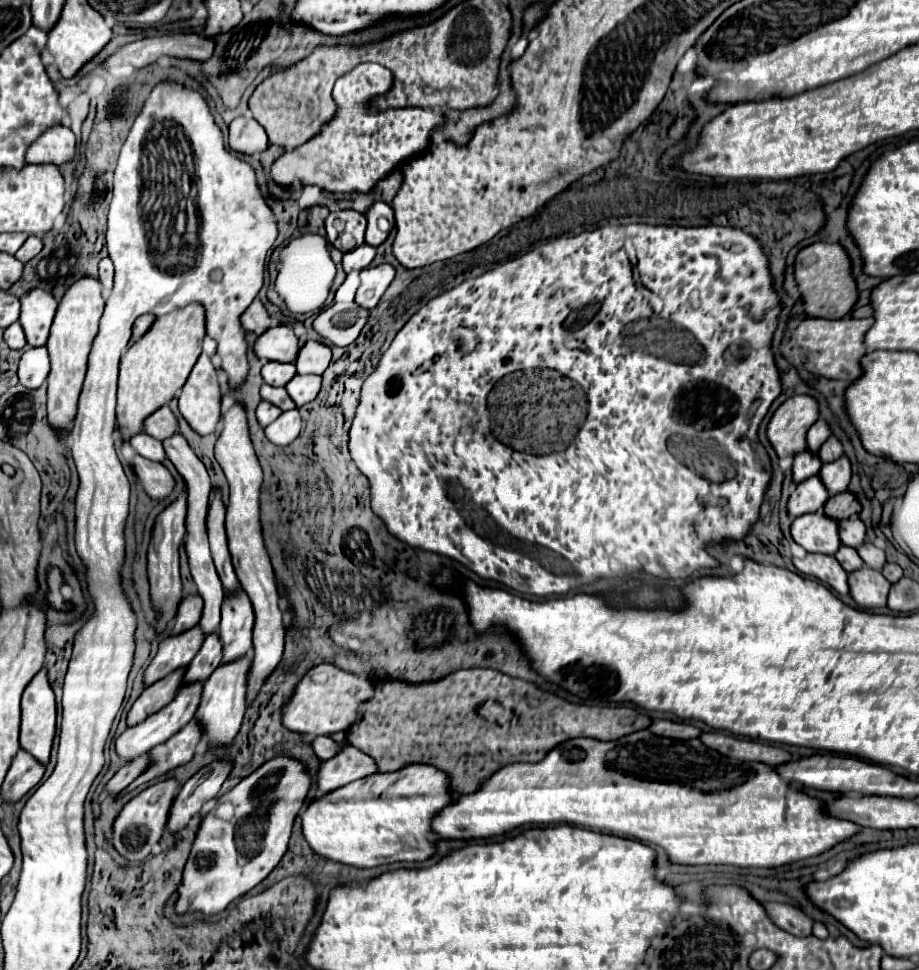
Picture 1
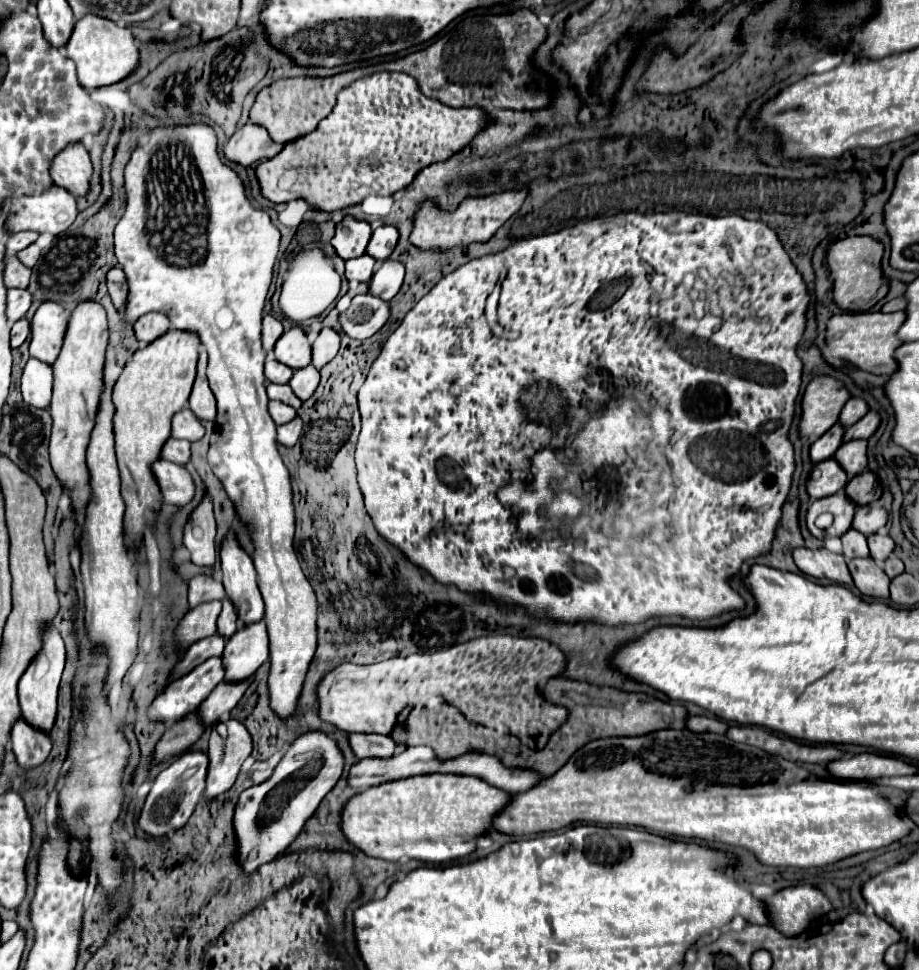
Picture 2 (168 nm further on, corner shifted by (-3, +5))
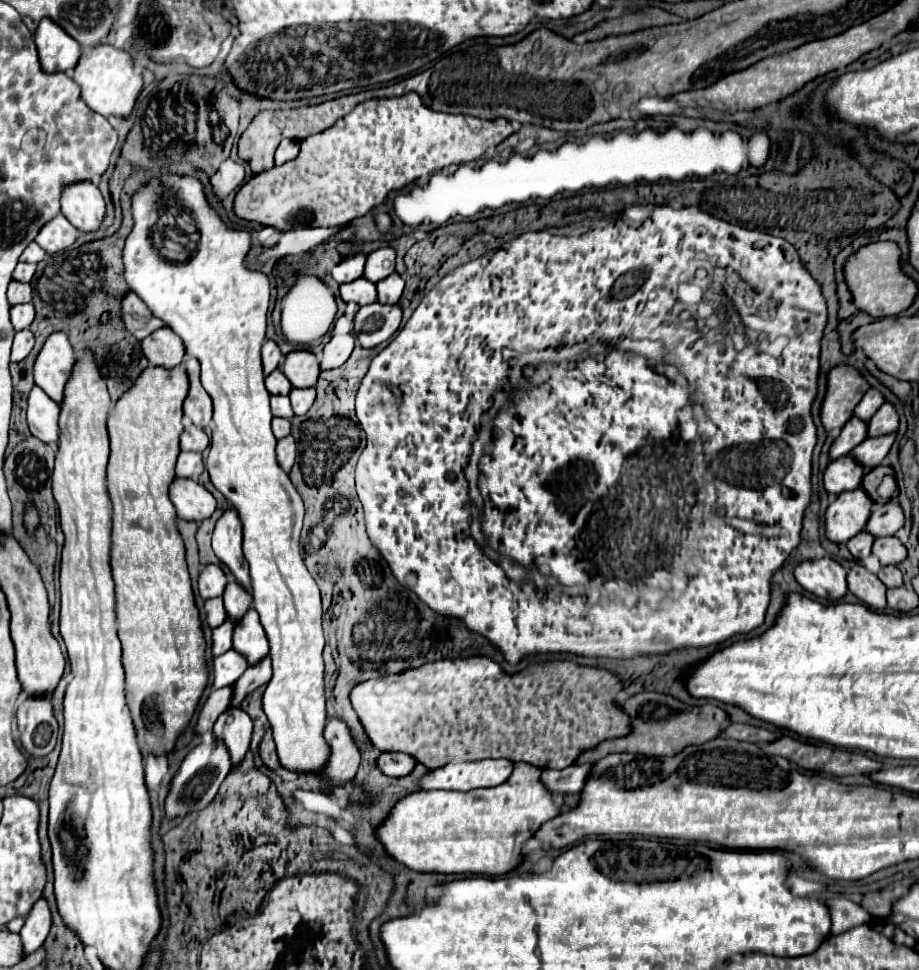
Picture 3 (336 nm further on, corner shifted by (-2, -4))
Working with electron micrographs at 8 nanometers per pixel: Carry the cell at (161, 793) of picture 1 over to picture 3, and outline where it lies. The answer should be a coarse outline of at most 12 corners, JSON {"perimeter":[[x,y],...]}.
{"perimeter":[[200,742],[184,758],[166,816],[202,810],[232,768],[224,742]]}

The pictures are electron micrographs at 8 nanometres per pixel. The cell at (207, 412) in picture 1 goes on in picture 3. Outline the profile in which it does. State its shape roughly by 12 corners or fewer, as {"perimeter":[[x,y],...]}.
{"perimeter":[[196,358],[186,364],[190,390],[184,416],[198,428],[212,420],[212,398],[200,384]]}

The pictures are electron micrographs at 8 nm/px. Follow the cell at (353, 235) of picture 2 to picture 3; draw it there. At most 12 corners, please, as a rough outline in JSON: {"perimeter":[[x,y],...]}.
{"perimeter":[[364,254],[350,256],[332,270],[338,284],[364,274]]}

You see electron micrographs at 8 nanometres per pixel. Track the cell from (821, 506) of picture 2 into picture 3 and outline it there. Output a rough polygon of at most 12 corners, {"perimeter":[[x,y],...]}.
{"perimeter":[[842,492],[826,512],[826,536],[848,542],[864,530],[872,498]]}

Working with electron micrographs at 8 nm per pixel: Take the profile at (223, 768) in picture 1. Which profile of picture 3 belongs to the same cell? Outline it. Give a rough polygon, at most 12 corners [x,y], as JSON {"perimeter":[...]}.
{"perimeter":[[228,708],[214,724],[232,762],[250,748],[252,720],[242,708]]}

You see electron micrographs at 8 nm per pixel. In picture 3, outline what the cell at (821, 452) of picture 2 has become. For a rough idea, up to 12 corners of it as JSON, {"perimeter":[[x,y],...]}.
{"perimeter":[[856,416],[842,428],[830,458],[850,454],[868,438],[868,424]]}

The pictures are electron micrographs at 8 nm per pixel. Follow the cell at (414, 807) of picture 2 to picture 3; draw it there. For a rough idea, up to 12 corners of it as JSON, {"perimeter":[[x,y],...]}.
{"perimeter":[[542,770],[420,790],[378,828],[416,872],[502,876],[562,812]]}

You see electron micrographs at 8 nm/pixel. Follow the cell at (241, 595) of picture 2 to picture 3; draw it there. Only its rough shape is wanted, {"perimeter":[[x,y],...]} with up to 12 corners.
{"perimeter":[[232,506],[216,522],[212,548],[250,590],[242,522]]}

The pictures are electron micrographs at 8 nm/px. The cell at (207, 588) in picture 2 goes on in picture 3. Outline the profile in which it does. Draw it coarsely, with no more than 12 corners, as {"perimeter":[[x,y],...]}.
{"perimeter":[[206,564],[198,590],[200,596],[224,594],[226,574],[216,564]]}

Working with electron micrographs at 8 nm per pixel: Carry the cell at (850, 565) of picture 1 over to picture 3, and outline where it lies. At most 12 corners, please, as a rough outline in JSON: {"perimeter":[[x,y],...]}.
{"perimeter":[[866,530],[850,538],[848,550],[856,560],[870,556],[874,536]]}

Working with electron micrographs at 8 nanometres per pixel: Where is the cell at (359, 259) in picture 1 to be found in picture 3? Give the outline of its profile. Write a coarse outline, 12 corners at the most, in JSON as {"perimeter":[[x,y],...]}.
{"perimeter":[[366,278],[340,286],[344,302],[376,302],[376,286]]}

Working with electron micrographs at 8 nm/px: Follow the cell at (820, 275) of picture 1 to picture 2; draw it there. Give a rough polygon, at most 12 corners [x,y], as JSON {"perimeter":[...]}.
{"perimeter":[[871,237],[829,245],[833,301],[869,311],[887,295],[883,245]]}

